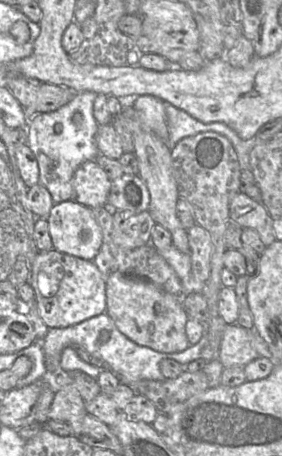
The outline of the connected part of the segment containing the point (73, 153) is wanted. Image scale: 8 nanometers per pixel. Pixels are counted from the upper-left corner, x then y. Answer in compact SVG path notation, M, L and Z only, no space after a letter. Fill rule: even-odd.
M88 91L77 92L72 100L66 105L52 112L34 114L28 121L26 127L28 134L27 145L31 149L38 162L39 183L45 186L49 191L54 204L67 200L75 200L75 192L72 186L74 172L85 161L95 160L95 158L100 155L96 145L98 124L93 114L93 104L96 95L96 93ZM76 113L80 113L82 115L83 120L80 124L75 124L73 122L73 116Z

